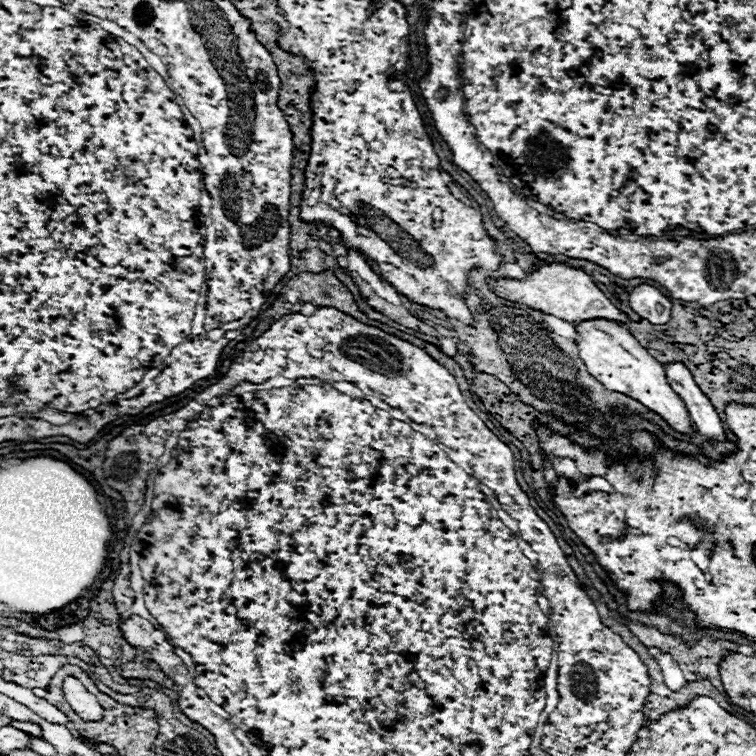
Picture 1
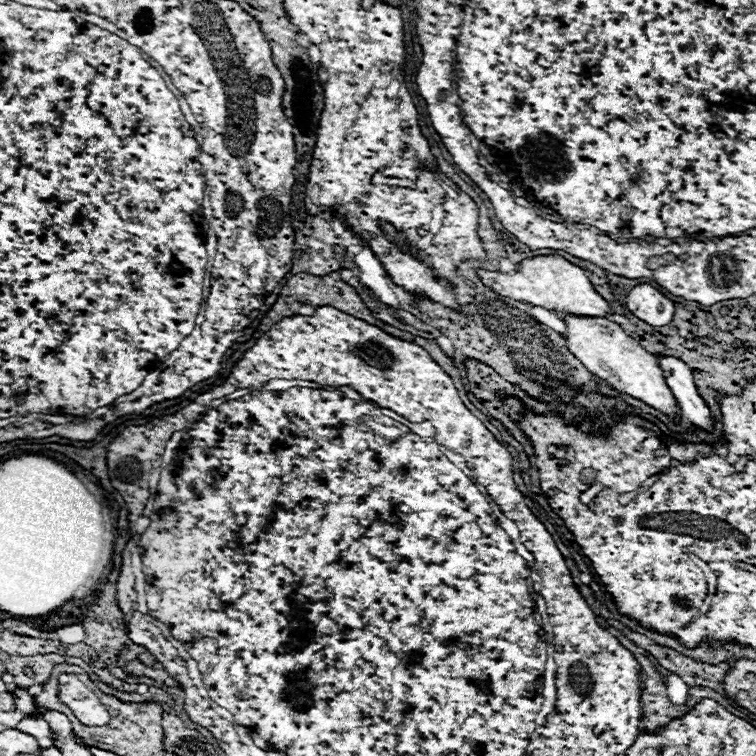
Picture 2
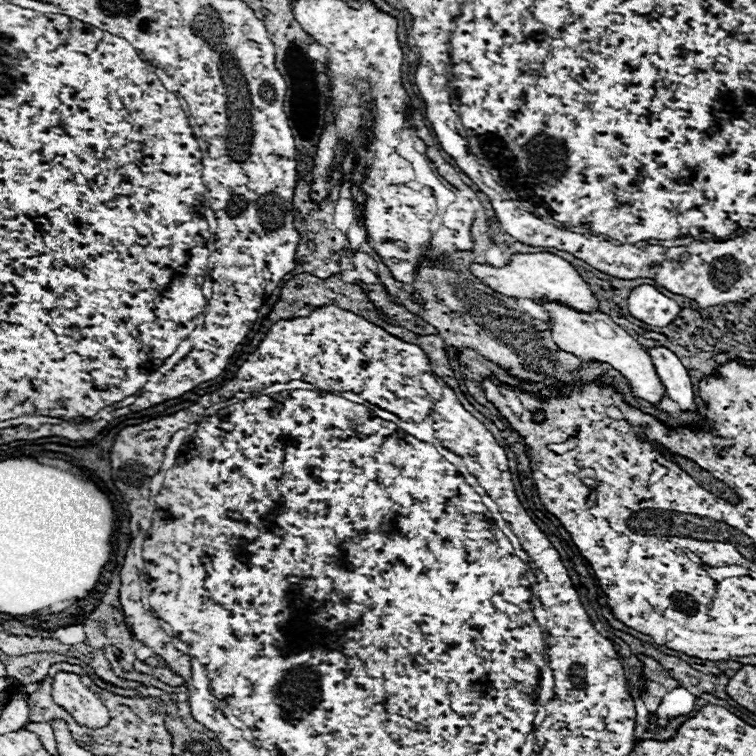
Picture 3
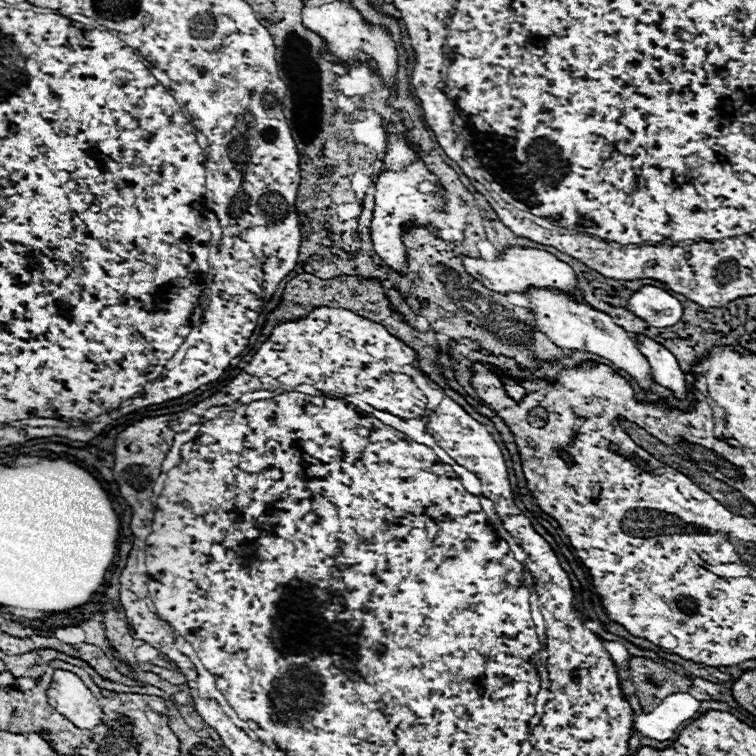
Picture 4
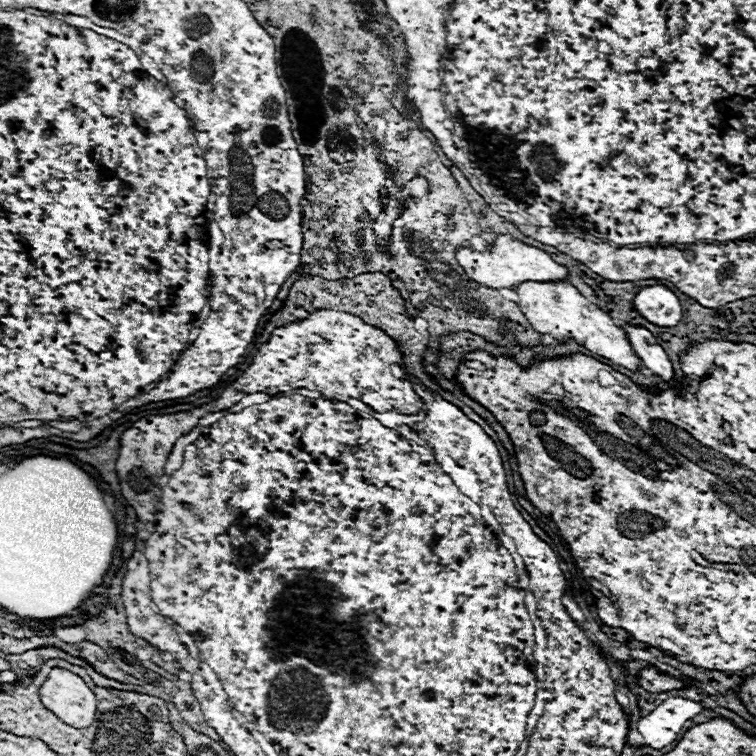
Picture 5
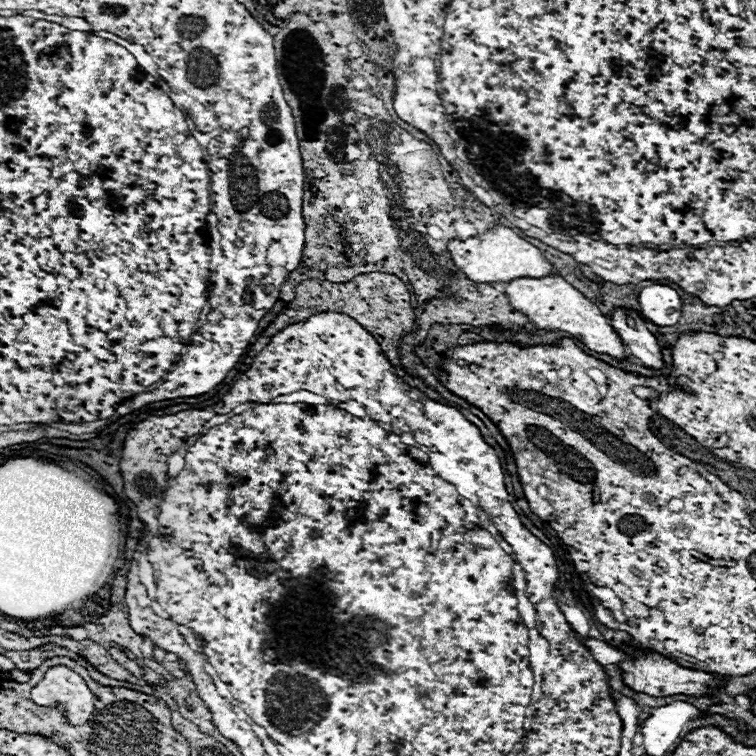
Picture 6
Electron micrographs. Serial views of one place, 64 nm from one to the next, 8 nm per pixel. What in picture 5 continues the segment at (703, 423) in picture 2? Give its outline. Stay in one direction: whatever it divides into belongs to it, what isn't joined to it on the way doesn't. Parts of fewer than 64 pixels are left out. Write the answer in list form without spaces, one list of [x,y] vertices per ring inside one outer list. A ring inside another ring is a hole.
[[[626,324],[624,332],[626,332],[626,338],[628,338],[632,350],[642,358],[644,368],[652,370],[656,376],[662,376],[662,380],[666,380],[666,382],[674,378],[672,362],[668,360],[668,354],[664,352],[664,348],[650,334],[650,330],[646,330],[644,326]]]

